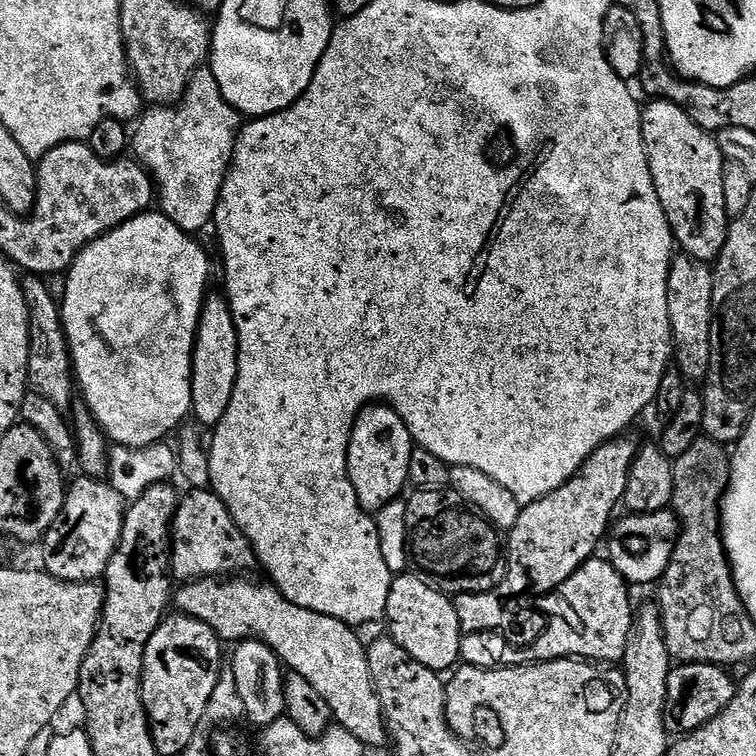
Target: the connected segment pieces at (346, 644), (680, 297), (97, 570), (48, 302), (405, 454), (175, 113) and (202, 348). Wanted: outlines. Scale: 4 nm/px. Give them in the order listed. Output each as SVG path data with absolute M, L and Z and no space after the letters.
M205 578L181 583L174 592L175 611L186 616L198 618L198 622L206 622L206 626L210 626L216 631L221 641L228 642L228 640L232 640L231 642L239 642L244 640L260 640L268 646L270 650L276 652L278 659L280 659L280 663L288 672L302 674L302 678L306 678L306 682L310 682L310 686L314 686L314 690L318 690L318 694L322 694L322 699L326 702L326 706L330 706L333 721L335 721L339 727L344 728L350 734L354 734L354 738L358 738L369 749L380 748L383 744L386 744L386 741L389 739L389 734L384 722L384 711L380 705L380 699L378 698L376 687L372 681L372 675L370 674L370 662L368 661L368 650L365 641L360 641L360 636L356 633L359 631L357 631L353 625L342 622L338 618L330 618L326 614L314 614L314 610L306 610L306 606L294 606L294 602L287 600L271 583L264 582L264 585L251 584L250 581L244 579L248 578Z
M683 254L673 255L668 275L668 305L670 306L670 330L672 331L672 350L675 367L680 369L685 381L703 382L708 378L710 366L710 326L712 325L712 299L714 298L713 269L703 260Z
M83 474L77 475L77 477L73 484L71 481L67 485L62 510L58 514L58 518L54 518L54 526L50 526L50 530L43 538L44 564L42 564L42 568L54 578L66 582L99 581L108 568L110 558L116 553L116 547L122 534L126 501L122 494L118 494L118 490L112 488L107 479L93 478Z
M28 274L21 279L22 294L26 298L26 310L30 318L30 358L28 382L31 391L42 394L61 410L71 409L74 403L74 369L72 354L68 351L68 339L64 333L64 319L60 317L60 304L52 297L43 279Z
M373 402L356 415L348 443L348 482L358 494L358 502L375 514L390 502L401 499L403 488L409 487L408 471L414 441L406 422L383 402Z
M211 67L196 69L183 96L171 106L152 106L131 133L130 148L135 159L144 165L152 177L159 211L183 232L200 234L213 223L216 203L224 185L224 176L232 162L236 135L242 127L242 117L222 98L218 78Z
M209 294L204 298L202 314L196 331L196 345L192 351L192 411L207 426L214 426L226 414L238 378L238 330L234 326L232 311L223 295Z

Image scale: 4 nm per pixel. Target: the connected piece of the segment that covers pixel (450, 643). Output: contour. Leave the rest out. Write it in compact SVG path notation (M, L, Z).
M397 575L390 586L390 598L384 611L387 635L405 648L410 658L422 662L422 666L441 674L447 673L455 669L460 660L462 633L455 603L439 587L432 585L431 588L427 579L412 575Z

